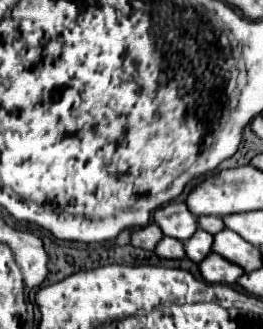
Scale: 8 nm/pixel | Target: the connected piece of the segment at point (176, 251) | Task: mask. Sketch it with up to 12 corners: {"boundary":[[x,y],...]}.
{"boundary":[[165,237],[155,253],[165,259],[183,259],[185,245],[179,239]]}

